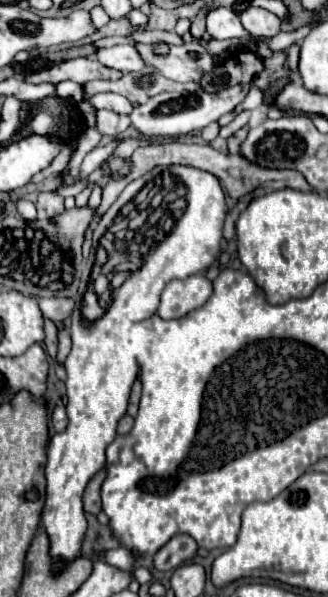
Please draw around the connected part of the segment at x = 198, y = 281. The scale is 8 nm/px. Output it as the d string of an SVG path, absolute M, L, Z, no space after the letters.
M191 275L187 279L175 279L165 287L157 315L163 319L185 317L189 311L205 305L211 293L213 293L213 285L205 275Z

